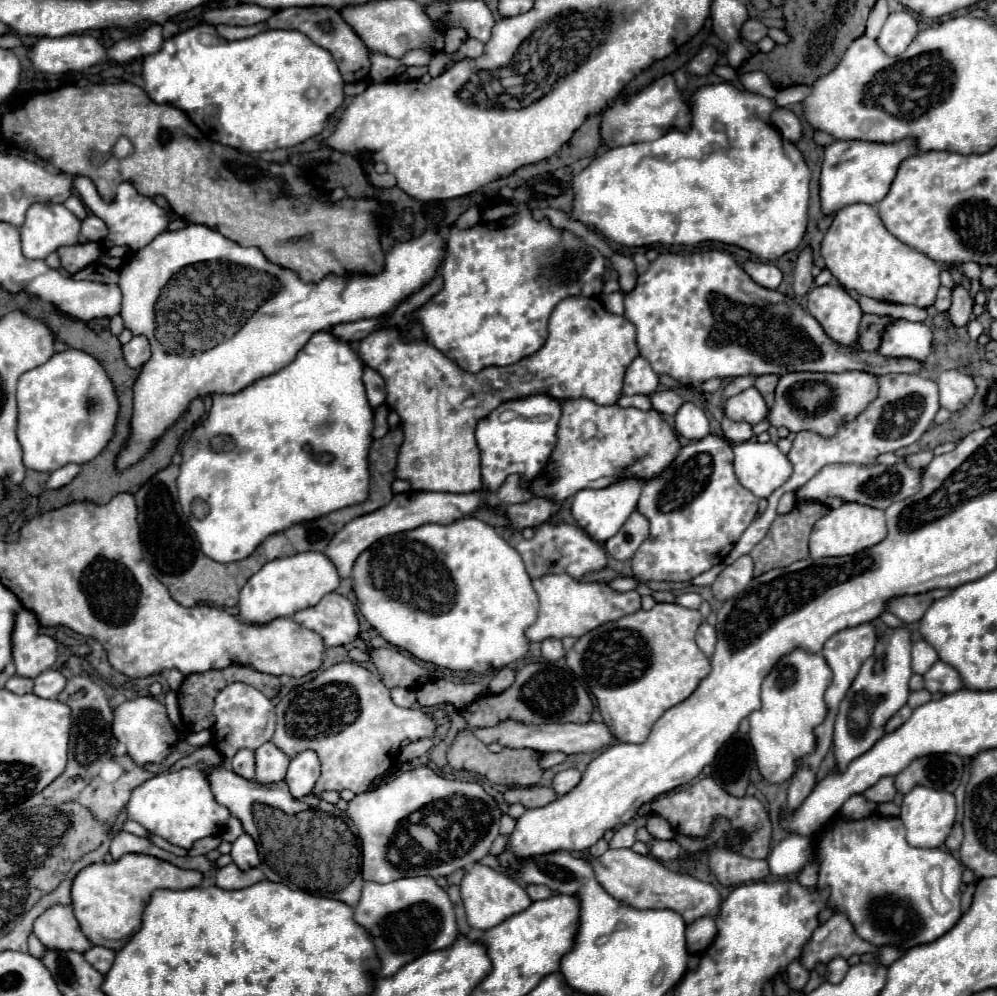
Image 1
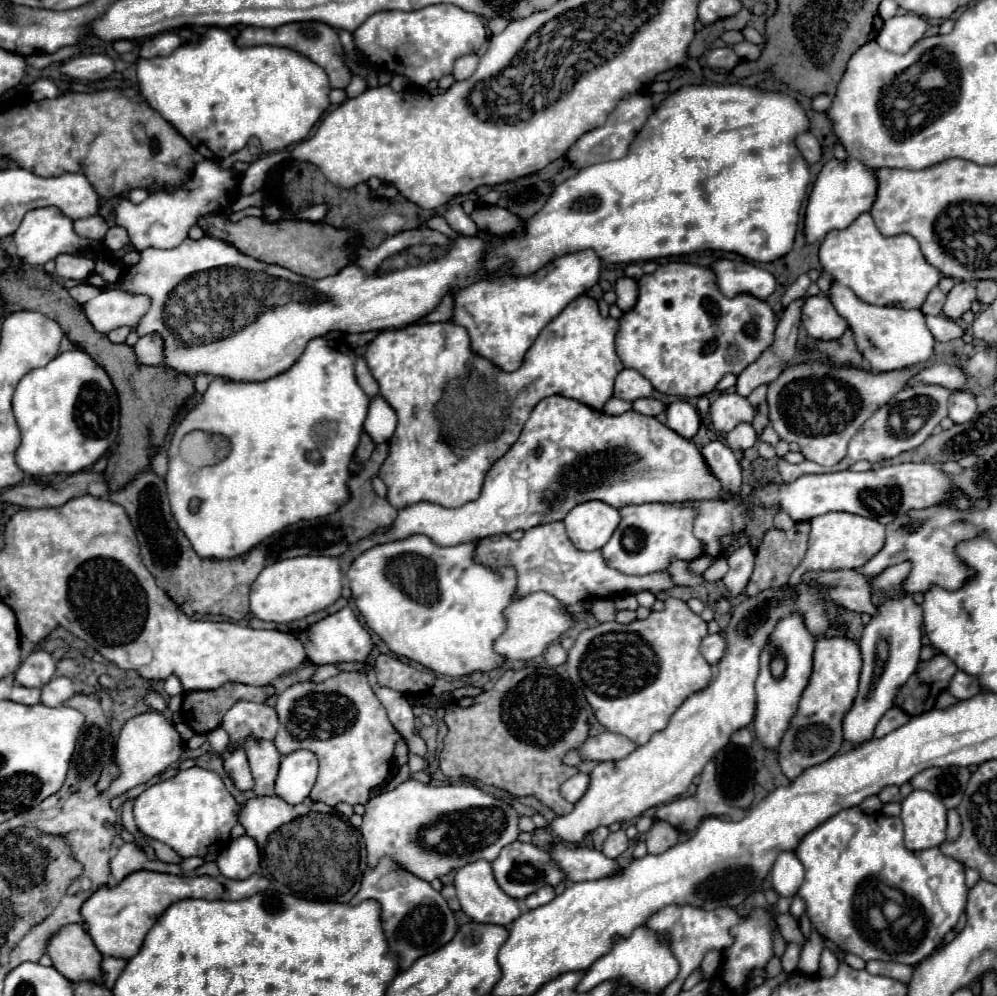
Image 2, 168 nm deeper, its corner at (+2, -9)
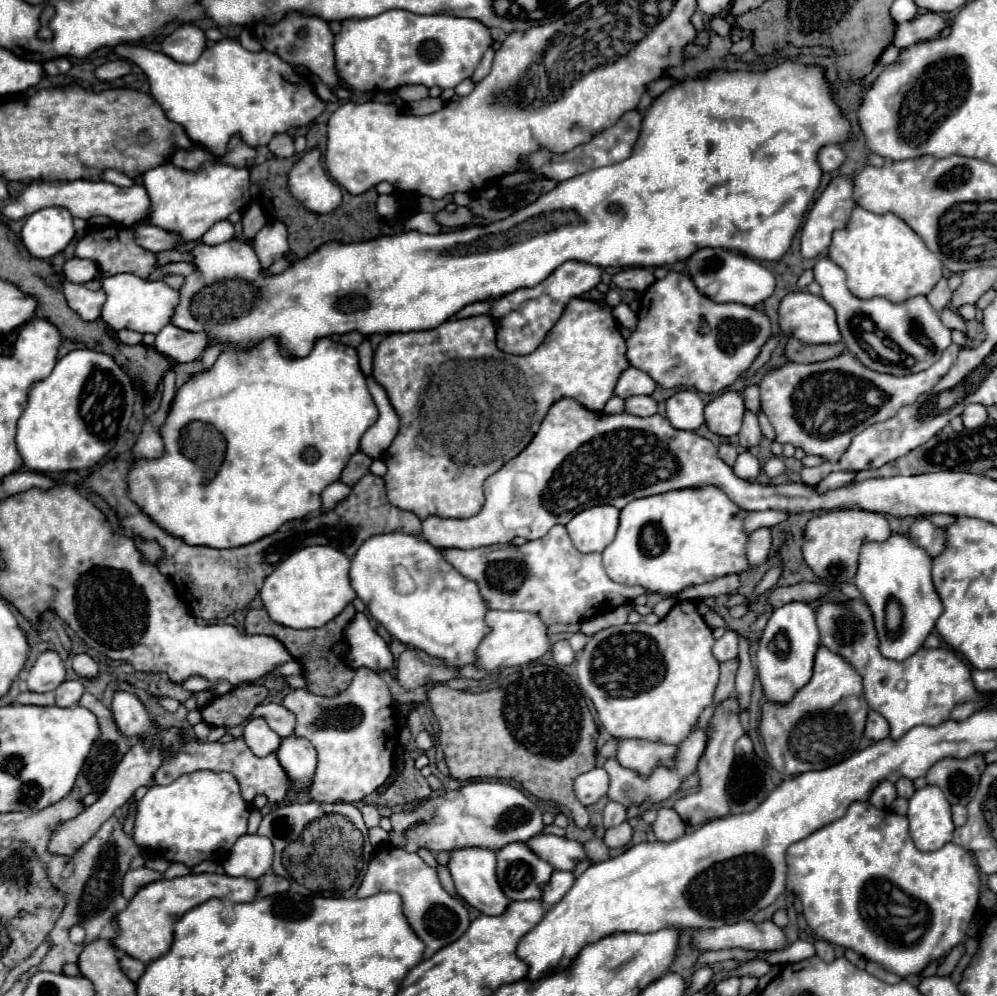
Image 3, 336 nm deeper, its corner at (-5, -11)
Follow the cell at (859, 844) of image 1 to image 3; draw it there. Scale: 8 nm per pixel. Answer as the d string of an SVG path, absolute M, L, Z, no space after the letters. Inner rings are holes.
M859 801L859 803L851 803L851 807L847 809L847 813L837 819L835 823L829 823L825 827L821 827L819 831L811 833L809 837L793 843L789 849L787 849L787 891L797 895L801 905L803 905L803 915L807 919L807 925L811 927L811 931L815 933L817 939L823 939L823 941L829 941L829 943L835 943L835 945L841 945L845 949L853 949L857 951L859 955L863 955L867 961L875 961L879 963L883 969L899 975L899 977L909 977L909 975L915 975L919 971L923 971L931 961L937 961L941 957L945 957L957 943L963 941L965 937L965 931L973 919L973 915L977 913L977 907L979 907L979 871L977 871L977 865L973 861L973 855L969 851L965 851L963 847L955 845L955 843L945 843L941 849L937 851L931 851L931 853L923 853L919 851L915 845L913 845L913 839L909 835L909 829L907 829L907 817L901 817L889 809L883 809L879 811L877 807L871 807L869 801ZM893 903L893 905L905 905L911 909L913 915L909 917L897 917L897 915L891 915L887 905Z

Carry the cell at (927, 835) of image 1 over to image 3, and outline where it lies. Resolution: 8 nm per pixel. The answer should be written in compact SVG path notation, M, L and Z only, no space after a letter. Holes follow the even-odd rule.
M927 785L917 789L909 799L909 833L919 851L941 849L953 837L951 805L939 787Z

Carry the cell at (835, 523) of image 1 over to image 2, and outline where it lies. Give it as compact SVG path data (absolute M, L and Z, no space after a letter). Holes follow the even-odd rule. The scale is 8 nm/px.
M826 513L814 517L812 531L808 539L808 551L802 563L794 569L790 583L796 585L808 571L840 571L840 569L858 569L868 559L872 559L884 545L884 525L876 519L852 515L852 513Z

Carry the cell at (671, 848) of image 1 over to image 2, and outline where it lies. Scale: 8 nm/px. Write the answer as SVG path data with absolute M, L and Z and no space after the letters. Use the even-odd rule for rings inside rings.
M656 821L652 825L652 829L644 835L644 841L646 841L648 853L652 853L652 855L664 853L672 845L678 843L678 831L670 823L666 823L666 821Z

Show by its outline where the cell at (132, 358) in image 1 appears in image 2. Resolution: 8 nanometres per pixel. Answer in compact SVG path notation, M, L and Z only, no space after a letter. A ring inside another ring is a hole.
M146 335L140 337L138 343L134 345L136 361L142 365L160 365L162 363L162 339L160 335Z

